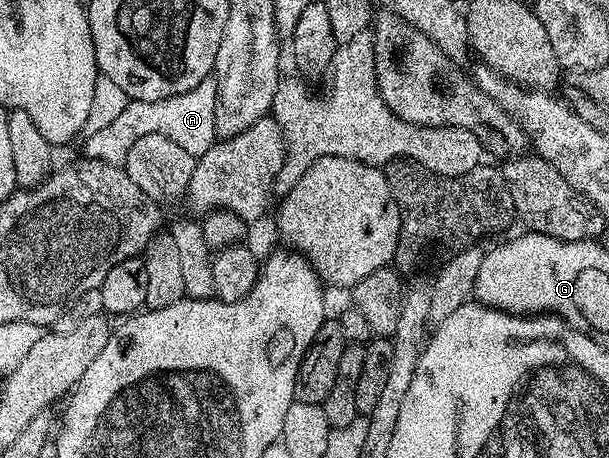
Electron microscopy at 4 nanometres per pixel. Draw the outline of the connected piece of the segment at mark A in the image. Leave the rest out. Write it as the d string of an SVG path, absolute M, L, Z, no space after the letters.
M210 76L204 78L191 92L183 92L179 96L167 96L167 100L151 100L150 102L130 101L123 112L107 128L100 129L95 135L84 139L84 157L104 162L124 163L127 152L131 152L131 144L143 136L167 136L167 140L175 140L179 148L191 152L195 156L206 154L218 141L215 128L215 100L217 99L217 79Z

